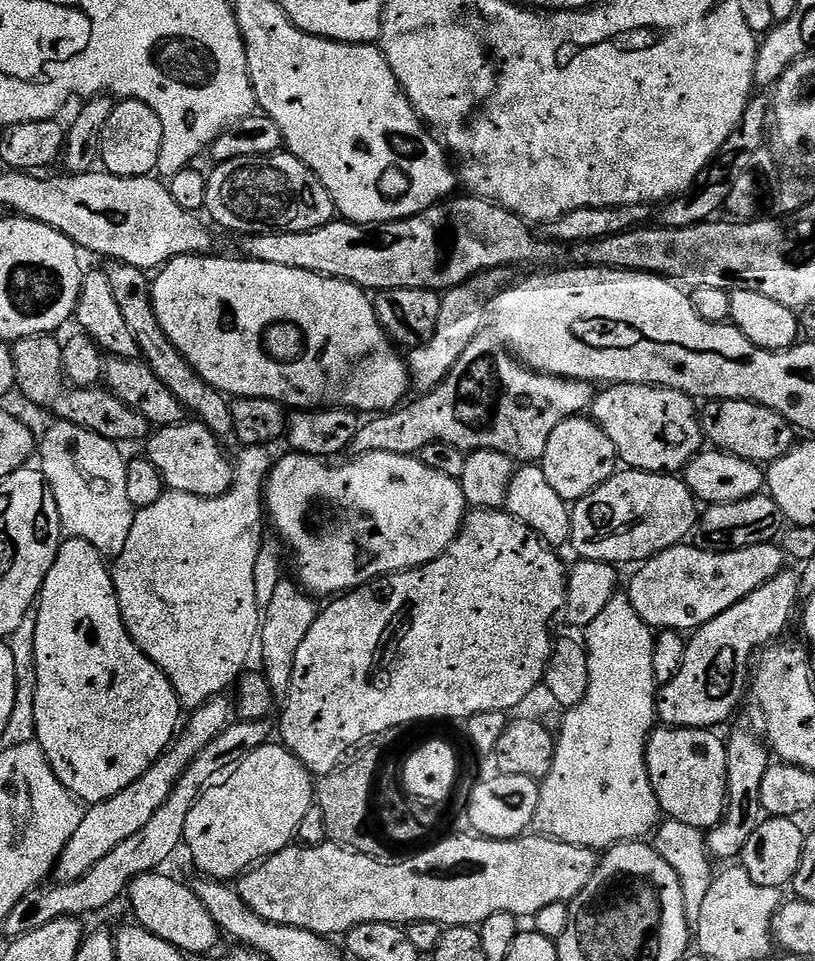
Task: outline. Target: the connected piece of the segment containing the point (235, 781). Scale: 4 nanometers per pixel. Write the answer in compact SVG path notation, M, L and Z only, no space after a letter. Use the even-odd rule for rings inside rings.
M280 742L263 744L221 779L200 793L190 818L186 818L184 844L205 877L232 882L241 874L278 854L297 839L302 818L314 806L314 777L307 766Z

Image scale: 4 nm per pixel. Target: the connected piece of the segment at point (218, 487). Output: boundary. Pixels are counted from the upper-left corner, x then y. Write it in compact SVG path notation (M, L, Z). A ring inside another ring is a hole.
M192 418L169 428L156 428L147 437L147 444L146 458L162 474L165 489L195 496L221 496L232 489L233 461L224 457L221 437L199 420Z

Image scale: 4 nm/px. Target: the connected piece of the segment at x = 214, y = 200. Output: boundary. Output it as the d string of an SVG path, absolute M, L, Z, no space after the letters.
M287 150L272 153L271 156L247 156L234 158L230 162L222 162L207 173L206 202L204 208L208 212L207 219L220 228L229 228L239 234L254 232L309 232L332 223L337 215L334 202L322 186L322 182L305 166L297 156Z

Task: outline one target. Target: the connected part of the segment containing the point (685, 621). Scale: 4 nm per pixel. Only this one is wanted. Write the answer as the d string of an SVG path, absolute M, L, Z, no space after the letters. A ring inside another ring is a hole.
M691 543L676 544L667 548L650 560L645 560L639 565L640 573L632 580L630 599L636 613L653 630L695 630L718 618L730 606L742 602L754 590L761 588L766 582L779 576L786 568L786 557L783 547L779 543L759 544L743 548L737 552L708 552L705 548L693 546Z

